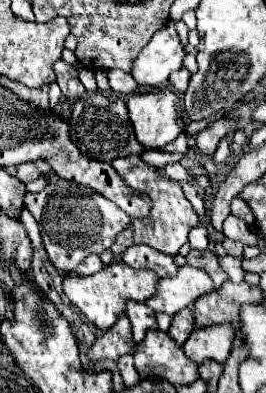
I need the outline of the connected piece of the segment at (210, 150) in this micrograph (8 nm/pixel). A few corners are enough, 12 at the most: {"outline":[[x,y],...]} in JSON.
{"outline":[[232,119],[212,122],[198,134],[196,146],[202,156],[212,156],[218,142],[235,129]]}

